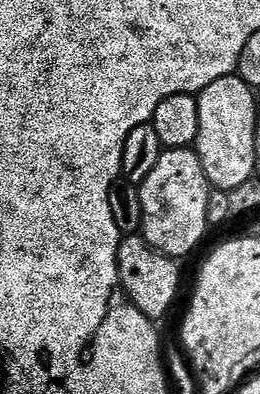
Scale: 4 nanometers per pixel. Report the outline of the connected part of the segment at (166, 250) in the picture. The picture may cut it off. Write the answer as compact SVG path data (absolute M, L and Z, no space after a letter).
M195 148L164 149L161 152L158 164L140 186L140 198L142 199L142 236L153 247L173 259L181 259L187 253L196 249L196 244L204 237L204 232L210 229L207 221L207 197L210 190L206 175L202 171L200 156Z

